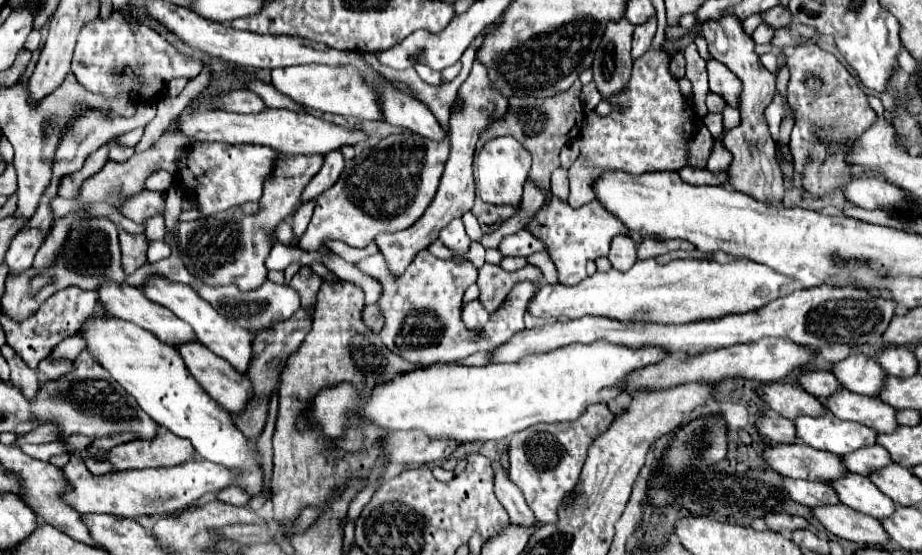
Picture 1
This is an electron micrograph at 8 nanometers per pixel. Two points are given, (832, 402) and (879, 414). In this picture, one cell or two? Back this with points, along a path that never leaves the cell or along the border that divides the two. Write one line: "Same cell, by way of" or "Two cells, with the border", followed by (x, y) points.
Same cell, by way of (843, 400)

